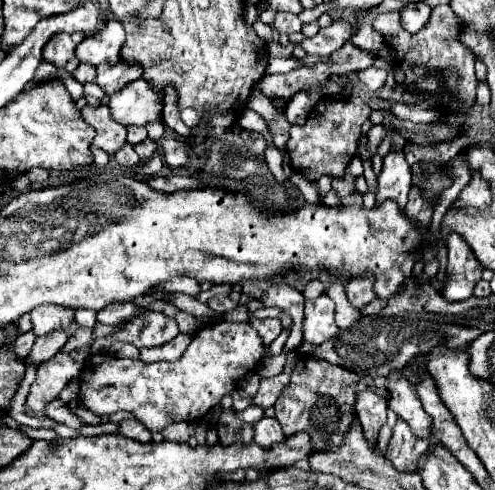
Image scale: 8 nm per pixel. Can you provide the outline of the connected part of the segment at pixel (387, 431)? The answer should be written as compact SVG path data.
M387 424L383 425L381 430L379 431L377 448L379 450L380 455L382 455L383 457L385 457L392 434L392 428L390 428Z

